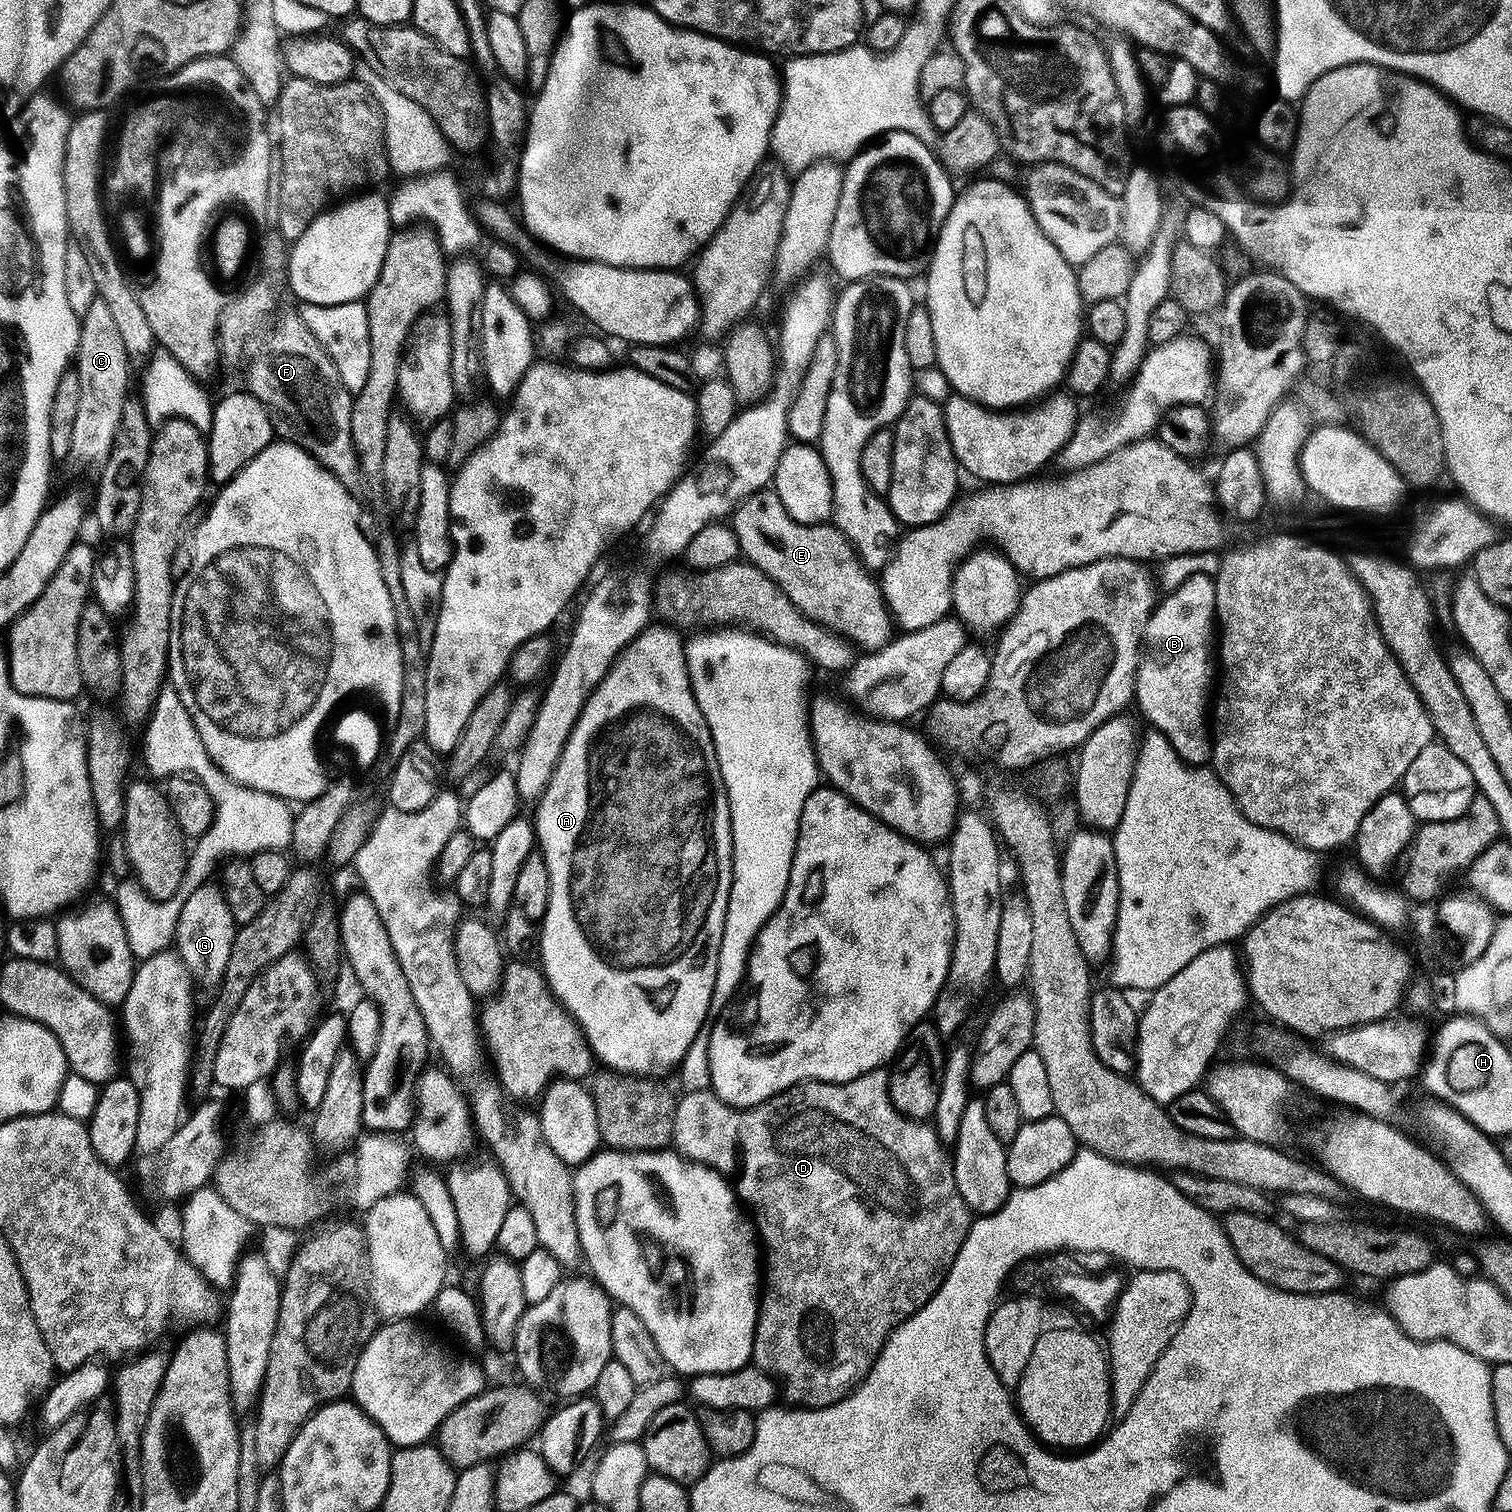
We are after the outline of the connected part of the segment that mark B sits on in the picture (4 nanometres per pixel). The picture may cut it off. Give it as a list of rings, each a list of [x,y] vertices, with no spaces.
[[[1211,575],[1189,578],[1188,581],[1182,582],[1180,588],[1167,593],[1152,609],[1152,616],[1144,627],[1140,665],[1136,668],[1135,707],[1140,707],[1141,714],[1152,723],[1149,725],[1168,739],[1176,755],[1185,764],[1193,766],[1207,765],[1212,754],[1208,687],[1211,684],[1213,687],[1214,684],[1214,625],[1216,623],[1215,579]]]

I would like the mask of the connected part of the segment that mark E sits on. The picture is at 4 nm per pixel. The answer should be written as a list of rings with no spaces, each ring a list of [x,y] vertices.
[[[769,486],[759,488],[736,507],[730,517],[730,527],[740,543],[740,556],[769,576],[803,616],[843,636],[865,653],[877,652],[894,639],[894,621],[884,604],[877,577],[861,564],[852,544],[836,529],[835,524],[799,524],[790,518],[790,514],[786,514],[775,487]]]

